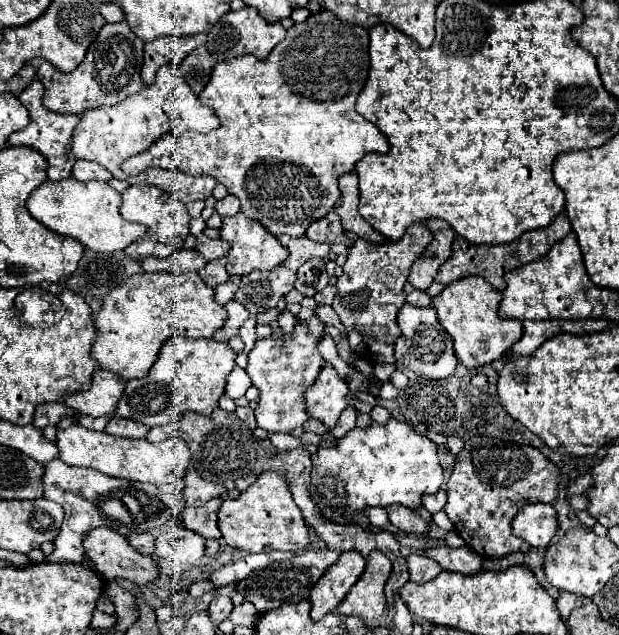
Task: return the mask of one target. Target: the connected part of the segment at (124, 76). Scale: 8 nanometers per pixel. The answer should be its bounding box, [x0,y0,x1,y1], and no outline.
[36,22,144,114]

